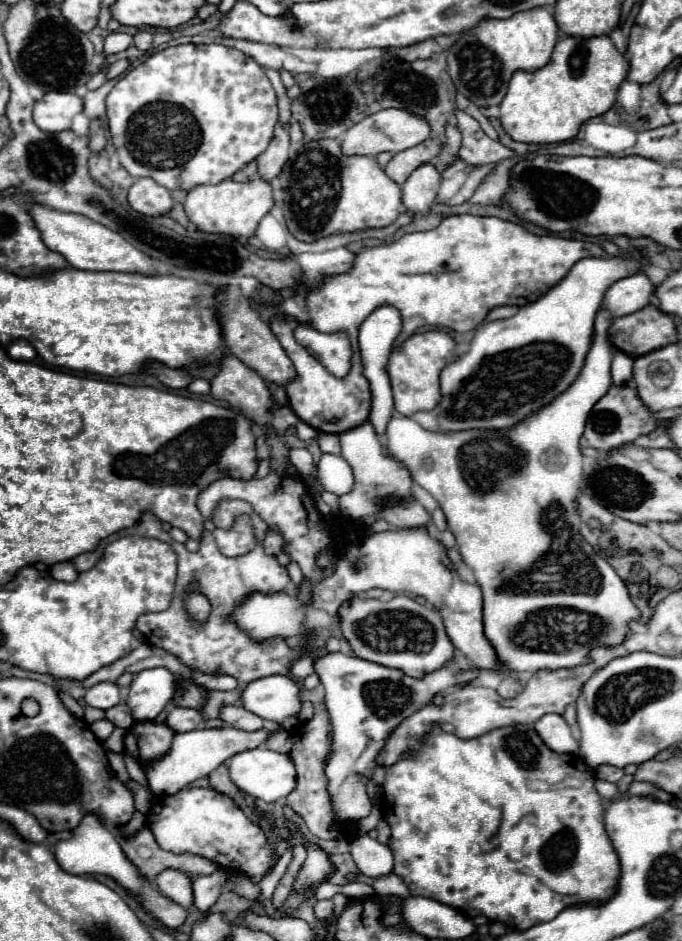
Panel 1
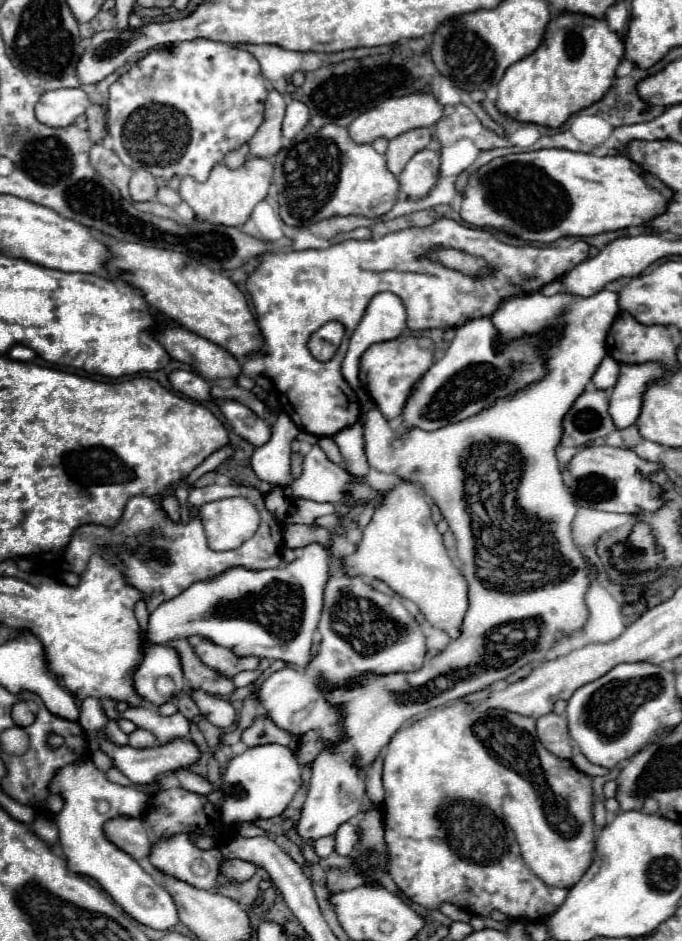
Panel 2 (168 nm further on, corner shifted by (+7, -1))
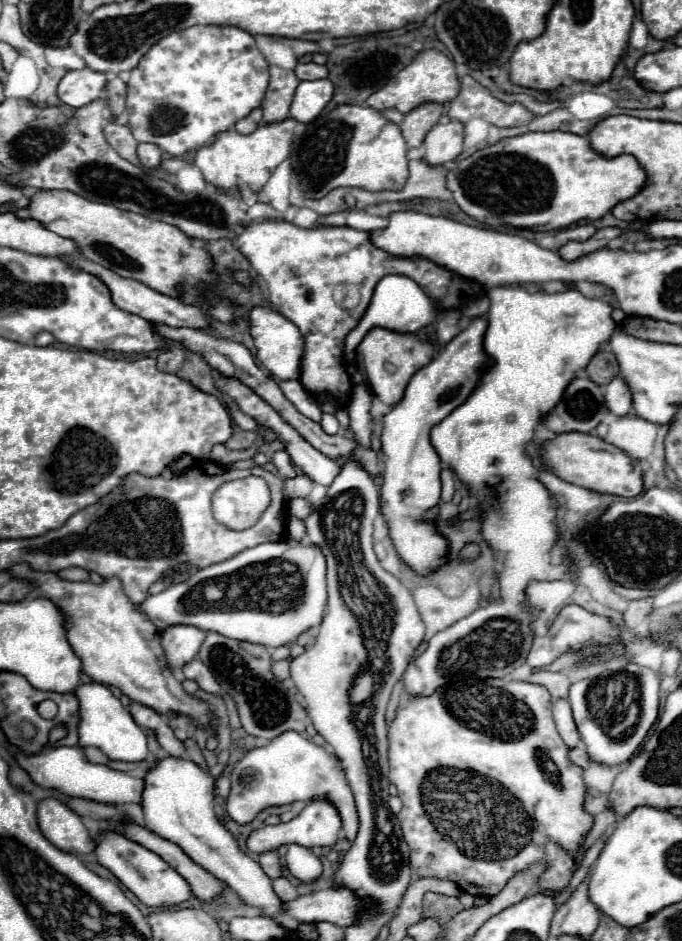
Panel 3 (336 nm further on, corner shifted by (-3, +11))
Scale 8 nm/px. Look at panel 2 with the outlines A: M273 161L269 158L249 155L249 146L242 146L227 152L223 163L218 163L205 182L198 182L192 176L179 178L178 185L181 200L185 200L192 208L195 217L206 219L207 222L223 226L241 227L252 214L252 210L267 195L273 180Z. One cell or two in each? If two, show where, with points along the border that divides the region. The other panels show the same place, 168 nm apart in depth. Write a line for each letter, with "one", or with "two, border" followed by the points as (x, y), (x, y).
A: two, border (249, 155), (237, 167), (230, 167), (223, 163)

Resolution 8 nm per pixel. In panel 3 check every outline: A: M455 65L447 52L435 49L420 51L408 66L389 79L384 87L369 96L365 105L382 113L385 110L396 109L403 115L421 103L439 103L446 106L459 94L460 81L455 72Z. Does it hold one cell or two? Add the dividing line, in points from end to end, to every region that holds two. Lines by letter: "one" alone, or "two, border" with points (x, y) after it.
A: one

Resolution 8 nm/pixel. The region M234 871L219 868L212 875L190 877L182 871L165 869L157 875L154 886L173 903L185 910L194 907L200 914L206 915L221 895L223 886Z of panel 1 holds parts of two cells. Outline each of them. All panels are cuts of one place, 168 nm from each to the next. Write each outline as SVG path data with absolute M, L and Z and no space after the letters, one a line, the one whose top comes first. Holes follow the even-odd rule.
M219 868L219 871L212 875L196 875L192 878L192 891L194 908L202 915L208 914L221 895L223 886L234 871L227 871Z
M165 869L157 875L154 886L161 895L183 909L190 910L194 906L192 877L186 873L175 869Z

